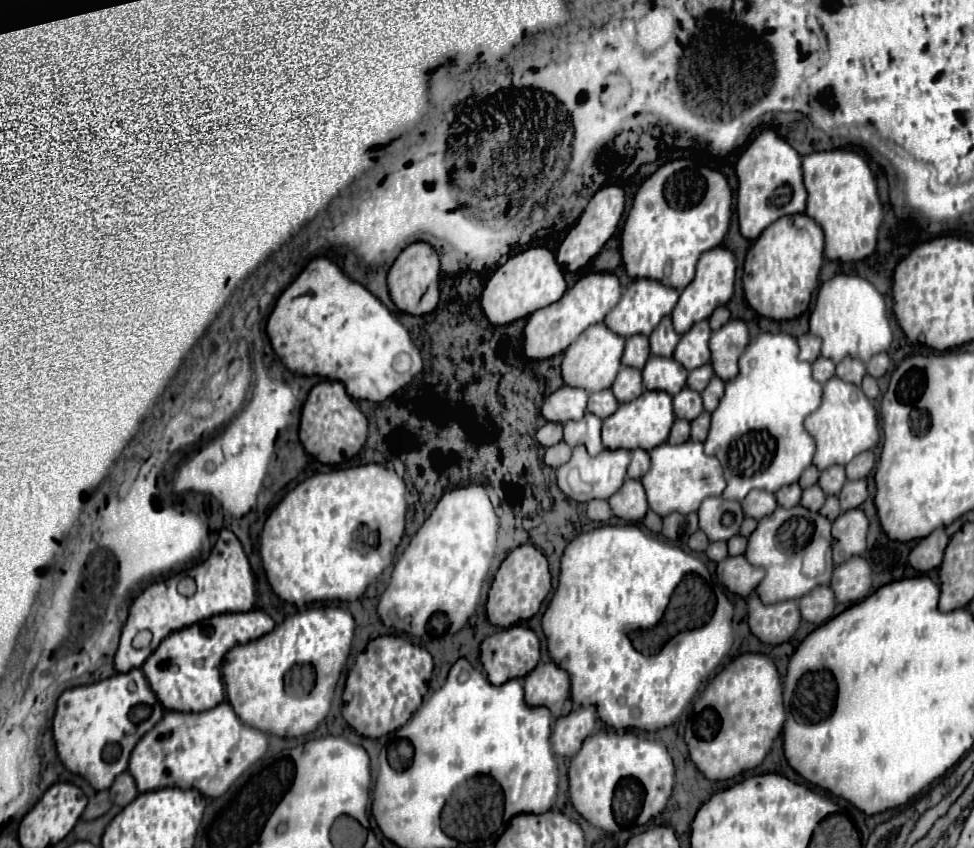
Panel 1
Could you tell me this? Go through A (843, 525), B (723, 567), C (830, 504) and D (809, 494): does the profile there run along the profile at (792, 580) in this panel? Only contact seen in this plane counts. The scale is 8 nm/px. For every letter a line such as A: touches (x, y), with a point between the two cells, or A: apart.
A: touches (831, 558)
B: touches (756, 567)
C: touches (825, 517)
D: touches (809, 509)

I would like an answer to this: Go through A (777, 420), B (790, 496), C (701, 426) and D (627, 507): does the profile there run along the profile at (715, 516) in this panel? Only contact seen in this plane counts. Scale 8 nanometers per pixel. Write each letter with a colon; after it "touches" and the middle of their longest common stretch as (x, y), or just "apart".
A: touches (730, 499)
B: apart
C: apart
D: apart

